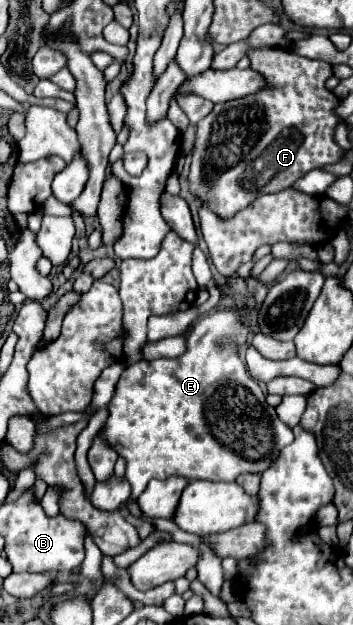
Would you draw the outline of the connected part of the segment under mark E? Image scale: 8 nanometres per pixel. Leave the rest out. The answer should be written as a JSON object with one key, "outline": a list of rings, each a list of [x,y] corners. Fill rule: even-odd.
{"outline":[[[216,312],[216,314],[204,314],[200,316],[192,330],[186,334],[186,340],[188,340],[188,352],[182,354],[180,358],[160,358],[160,360],[140,360],[136,364],[130,364],[124,368],[118,384],[116,384],[116,392],[108,404],[108,418],[106,422],[102,424],[102,432],[100,432],[100,438],[112,448],[118,452],[118,456],[122,456],[126,460],[126,480],[130,482],[132,486],[132,498],[138,498],[142,494],[142,490],[146,488],[146,484],[152,480],[152,478],[168,478],[168,476],[186,476],[190,480],[222,480],[222,482],[234,482],[238,474],[244,474],[244,472],[256,472],[256,474],[262,474],[264,468],[268,468],[268,464],[272,464],[272,460],[276,460],[276,456],[280,454],[280,450],[284,446],[288,446],[294,436],[292,436],[292,430],[278,418],[276,410],[272,406],[266,404],[266,396],[262,392],[262,388],[256,384],[256,380],[250,376],[246,364],[240,360],[238,356],[238,348],[246,342],[246,334],[248,334],[248,328],[242,326],[240,322],[240,312]]]}

